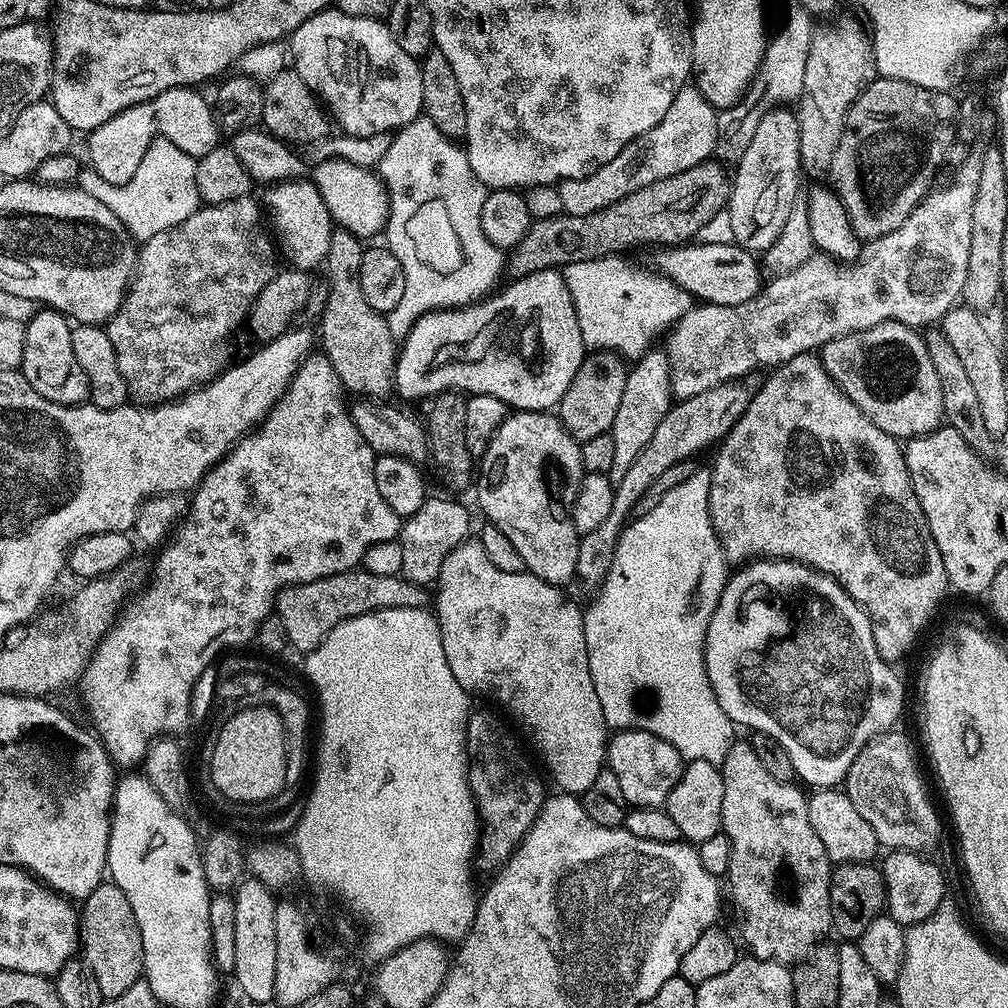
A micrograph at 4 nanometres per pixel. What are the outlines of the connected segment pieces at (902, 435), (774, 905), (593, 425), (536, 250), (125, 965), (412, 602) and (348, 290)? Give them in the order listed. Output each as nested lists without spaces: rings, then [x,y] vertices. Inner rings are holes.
[[[887,320],[878,326],[870,326],[861,332],[851,332],[845,336],[826,342],[818,352],[824,369],[834,378],[834,382],[850,399],[886,434],[895,436],[901,442],[907,442],[913,436],[925,436],[941,427],[944,420],[942,406],[942,382],[938,382],[938,370],[930,362],[930,350],[926,350],[923,335],[917,329],[902,322]]]
[[[734,742],[730,746],[730,750],[726,754],[724,763],[720,768],[720,773],[724,779],[726,786],[725,792],[722,794],[722,832],[727,836],[730,842],[730,866],[728,867],[728,875],[726,884],[728,883],[734,892],[735,898],[744,906],[744,940],[748,943],[747,951],[753,956],[762,958],[763,960],[777,960],[779,964],[787,964],[789,966],[801,961],[809,952],[817,947],[816,939],[832,928],[832,911],[830,910],[830,878],[832,877],[833,863],[826,854],[826,846],[822,846],[818,834],[814,834],[814,826],[810,826],[810,814],[808,813],[808,796],[800,793],[796,789],[795,783],[787,784],[786,782],[778,782],[778,778],[768,773],[762,762],[758,758],[758,754],[754,754],[751,743]]]
[[[589,351],[582,366],[578,366],[578,374],[574,374],[574,382],[566,386],[566,394],[562,394],[560,399],[558,405],[560,425],[577,442],[598,438],[598,434],[611,432],[614,417],[618,414],[618,406],[622,402],[622,390],[626,390],[628,374],[629,369],[625,361],[616,353]]]
[[[709,158],[698,166],[690,166],[690,170],[682,170],[682,174],[670,174],[670,178],[658,178],[658,182],[650,182],[650,186],[642,186],[634,190],[634,194],[626,194],[626,198],[618,198],[610,206],[598,210],[594,214],[570,216],[567,214],[548,217],[545,220],[533,219],[530,230],[526,230],[526,238],[518,242],[506,256],[506,272],[512,280],[526,278],[526,274],[534,274],[538,270],[555,268],[567,269],[574,262],[590,262],[603,256],[615,256],[627,253],[627,248],[640,248],[643,244],[664,244],[663,246],[684,246],[699,234],[702,226],[710,222],[720,211],[727,209],[728,199],[732,196],[732,176],[723,168],[719,159]]]
[[[102,882],[84,897],[78,915],[81,920],[82,959],[90,966],[94,979],[98,981],[98,990],[105,1000],[113,1000],[118,998],[118,994],[126,994],[126,990],[130,990],[130,986],[134,986],[134,982],[138,982],[144,974],[142,934],[138,930],[138,918],[134,918],[134,909],[126,894],[122,894],[117,884]]]
[[[357,566],[343,572],[334,574],[326,578],[318,578],[314,582],[305,584],[292,584],[289,588],[283,588],[278,597],[278,615],[282,618],[282,626],[286,626],[286,638],[293,649],[297,648],[300,654],[313,652],[314,649],[325,640],[342,622],[350,618],[358,618],[362,614],[370,614],[378,610],[402,610],[403,608],[423,608],[429,603],[428,596],[423,587],[414,582],[410,582],[403,574],[396,576],[392,572],[367,572],[364,566]]]
[[[337,227],[328,238],[328,257],[324,260],[322,268],[329,282],[329,301],[326,302],[325,310],[318,317],[320,323],[320,336],[318,332],[318,344],[321,344],[322,355],[328,359],[330,366],[334,366],[334,374],[338,374],[340,383],[344,385],[349,393],[352,392],[356,398],[371,398],[380,402],[391,397],[394,392],[394,381],[396,379],[396,357],[398,355],[398,340],[390,334],[385,313],[376,312],[366,297],[362,295],[362,254],[365,245],[362,240],[347,232],[342,227]]]

